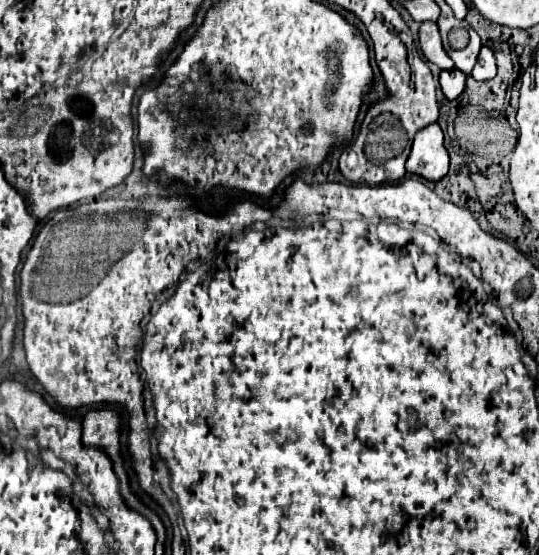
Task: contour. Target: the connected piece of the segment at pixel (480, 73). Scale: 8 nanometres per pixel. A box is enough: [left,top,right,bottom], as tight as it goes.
[471,46,497,80]

